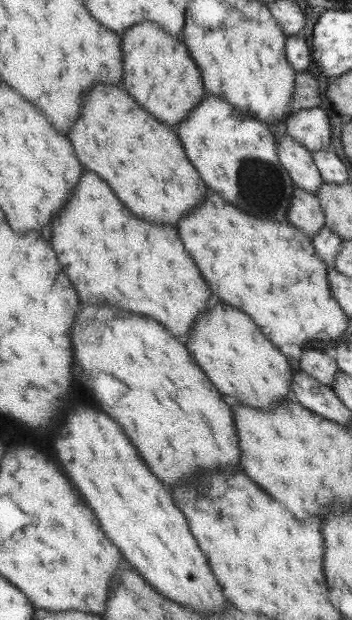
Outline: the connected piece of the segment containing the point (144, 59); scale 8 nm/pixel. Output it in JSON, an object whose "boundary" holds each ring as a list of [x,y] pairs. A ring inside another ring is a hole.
{"boundary":[[[140,22],[122,36],[122,84],[124,90],[154,118],[172,126],[184,120],[202,100],[200,72],[190,60],[186,48],[172,36],[164,34],[158,24]]]}

